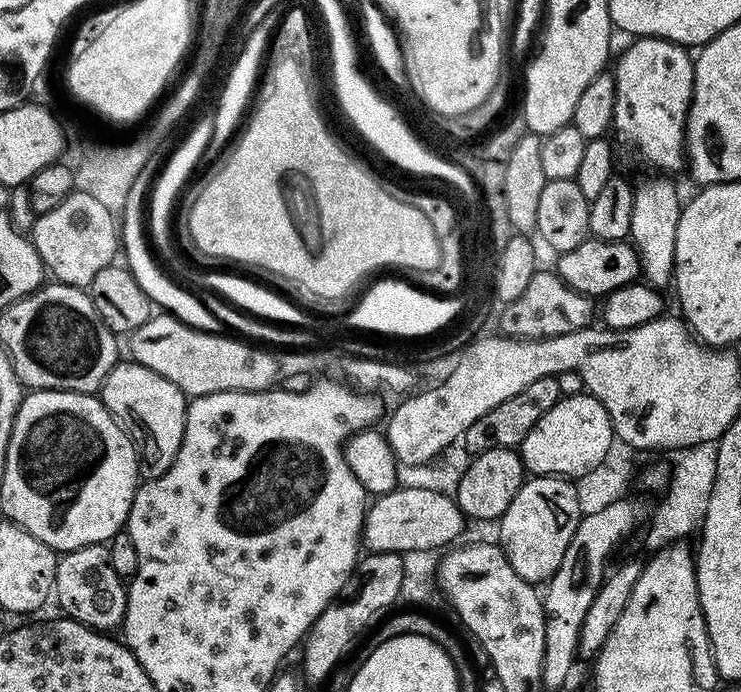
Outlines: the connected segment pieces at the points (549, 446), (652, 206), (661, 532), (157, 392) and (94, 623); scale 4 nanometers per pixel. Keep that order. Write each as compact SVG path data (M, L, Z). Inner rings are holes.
M591 394L584 396L565 395L526 434L518 451L529 473L538 476L562 476L577 478L594 470L606 456L606 450L614 437L612 419L606 414L606 406Z
M666 176L650 178L635 187L634 208L631 211L630 240L639 254L641 275L645 283L662 290L674 276L678 222L683 208L675 186Z
M707 440L681 449L680 458L671 467L669 481L660 508L652 518L652 526L644 540L647 551L660 551L671 543L677 543L684 535L701 525L713 492L714 478L717 476L717 456L719 441Z
M117 362L100 387L100 401L119 422L124 432L136 444L140 457L140 475L144 480L156 480L174 462L184 437L184 419L188 413L188 400L174 382L154 374L146 366L135 362Z
M104 544L82 546L67 553L65 562L55 568L54 600L60 604L69 619L79 620L96 631L112 632L123 623L127 604L125 581L110 566L110 556Z

